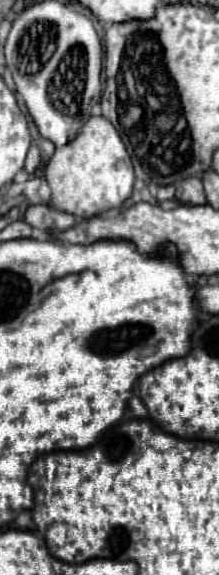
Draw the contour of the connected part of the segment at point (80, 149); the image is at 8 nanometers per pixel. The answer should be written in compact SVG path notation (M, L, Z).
M91 117L83 125L83 131L69 141L69 145L57 149L49 159L45 179L53 191L53 207L85 219L93 217L93 213L107 213L121 207L121 203L133 193L135 173L125 143L113 123L107 117Z

